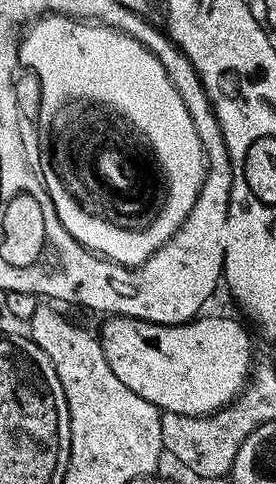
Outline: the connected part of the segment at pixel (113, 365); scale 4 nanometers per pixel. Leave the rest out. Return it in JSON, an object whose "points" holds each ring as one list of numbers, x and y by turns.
{"points":[[115,315,109,316,105,321,108,322,101,329,98,329,98,336,102,351,106,355,106,363,110,363,110,371,114,371,114,375,118,375,118,379,122,379,131,391,134,391,137,395,142,395,142,399,146,399,158,410,184,415,209,415,230,404,243,392,247,384,251,374,254,347,251,347,245,329,238,322,228,317,207,317,207,315,204,315,189,321,187,325,155,325,149,321,139,321,133,317,117,317]]}

